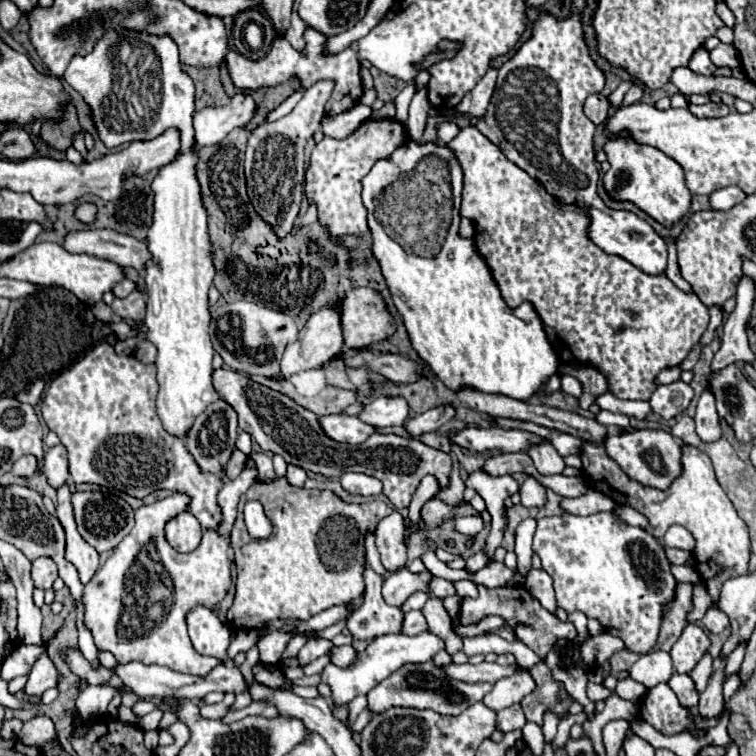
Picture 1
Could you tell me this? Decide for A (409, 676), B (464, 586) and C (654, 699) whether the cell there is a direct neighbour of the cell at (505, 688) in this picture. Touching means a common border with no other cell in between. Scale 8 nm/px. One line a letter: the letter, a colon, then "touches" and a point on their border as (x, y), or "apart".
A: touches (487, 693)
B: apart
C: apart

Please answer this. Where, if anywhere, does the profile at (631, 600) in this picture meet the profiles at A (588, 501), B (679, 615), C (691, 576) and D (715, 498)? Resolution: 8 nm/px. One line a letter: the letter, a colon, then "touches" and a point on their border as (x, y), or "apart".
A: touches (589, 513)
B: touches (661, 615)
C: touches (672, 574)
D: touches (654, 536)

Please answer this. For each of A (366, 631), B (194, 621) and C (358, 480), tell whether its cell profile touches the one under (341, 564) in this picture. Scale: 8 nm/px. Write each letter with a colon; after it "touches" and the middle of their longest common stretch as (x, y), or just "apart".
A: touches (363, 580)
B: touches (228, 624)
C: touches (371, 497)

